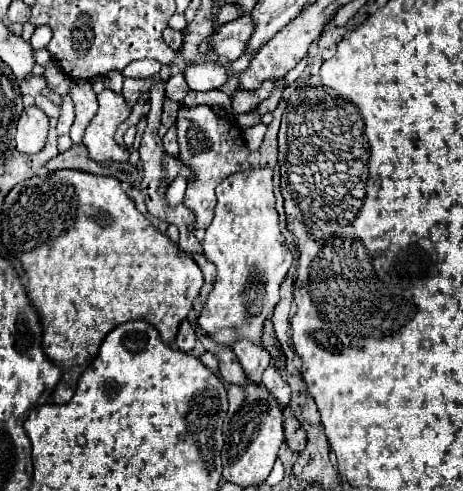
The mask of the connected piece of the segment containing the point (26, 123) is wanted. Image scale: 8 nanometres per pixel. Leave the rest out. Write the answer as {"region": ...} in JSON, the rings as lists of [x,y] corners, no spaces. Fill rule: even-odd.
{"region":[[[24,108],[16,126],[16,150],[22,154],[36,154],[44,148],[48,136],[48,116],[36,108]]]}

